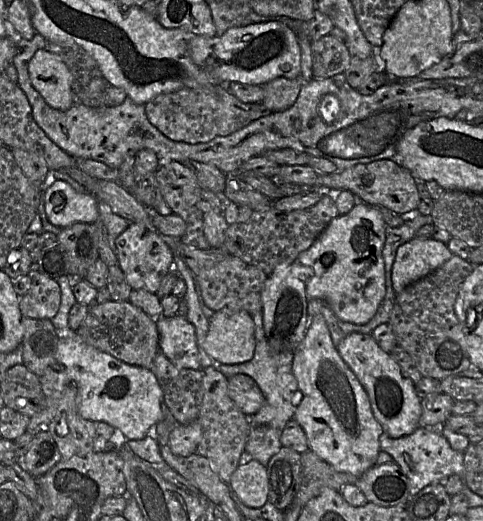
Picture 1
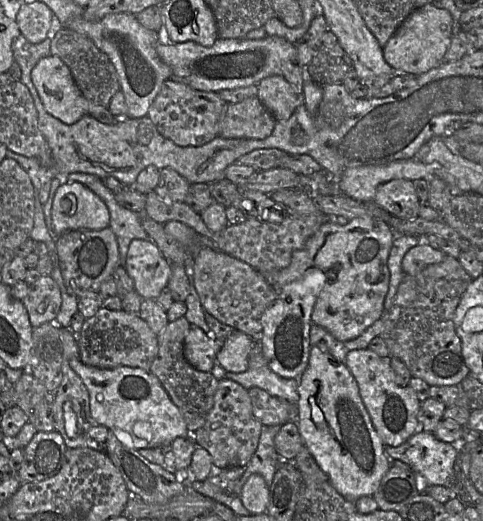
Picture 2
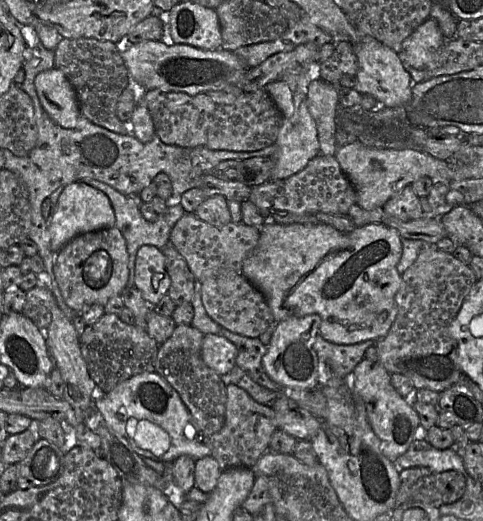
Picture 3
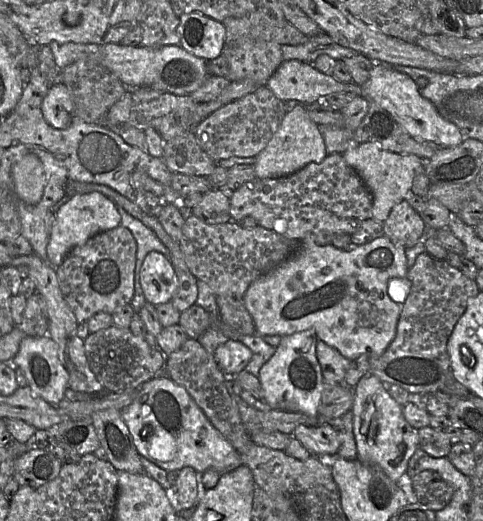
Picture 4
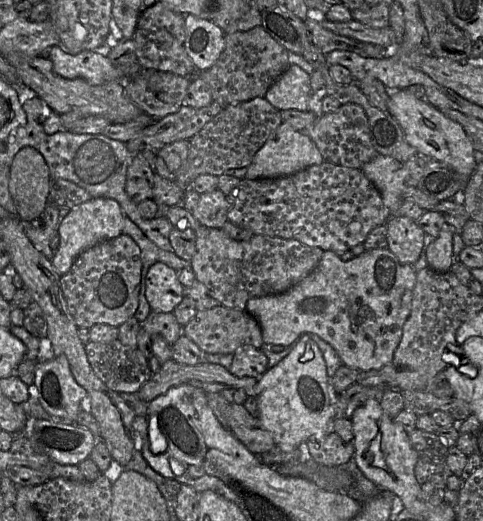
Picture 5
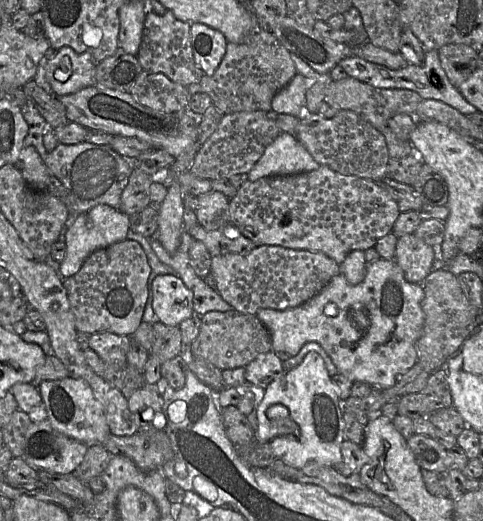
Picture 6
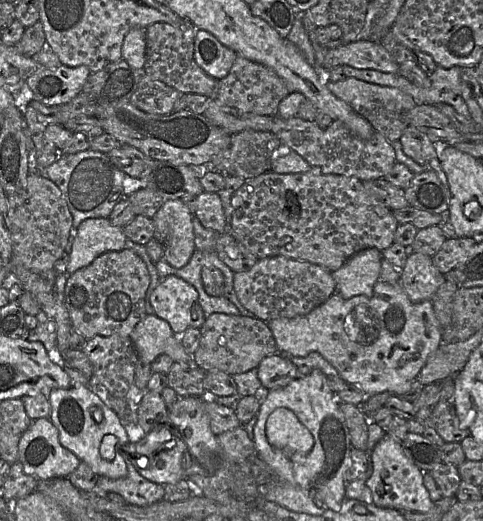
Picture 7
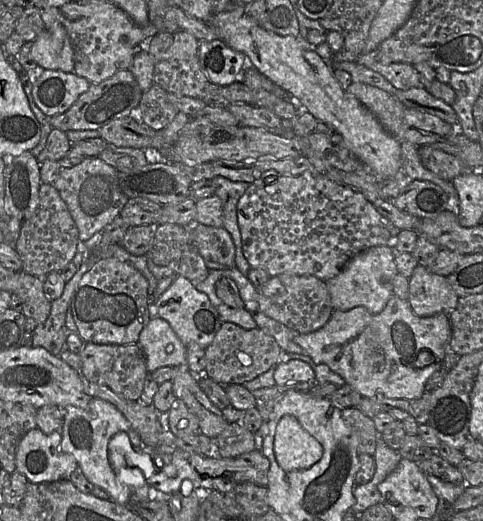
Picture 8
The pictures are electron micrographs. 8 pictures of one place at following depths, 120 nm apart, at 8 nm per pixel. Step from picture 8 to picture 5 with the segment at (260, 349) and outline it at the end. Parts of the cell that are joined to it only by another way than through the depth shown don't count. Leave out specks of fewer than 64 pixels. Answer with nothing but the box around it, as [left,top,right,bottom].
[183,306,264,355]

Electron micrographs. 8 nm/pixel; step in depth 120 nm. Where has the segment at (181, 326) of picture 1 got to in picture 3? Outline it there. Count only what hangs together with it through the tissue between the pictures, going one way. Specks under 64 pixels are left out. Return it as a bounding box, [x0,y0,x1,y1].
[201,335,237,376]

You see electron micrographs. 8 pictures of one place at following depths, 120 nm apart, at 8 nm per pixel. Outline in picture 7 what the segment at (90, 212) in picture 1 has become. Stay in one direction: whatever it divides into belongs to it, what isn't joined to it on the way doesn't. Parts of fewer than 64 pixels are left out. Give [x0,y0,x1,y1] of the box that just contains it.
[67,218,126,278]

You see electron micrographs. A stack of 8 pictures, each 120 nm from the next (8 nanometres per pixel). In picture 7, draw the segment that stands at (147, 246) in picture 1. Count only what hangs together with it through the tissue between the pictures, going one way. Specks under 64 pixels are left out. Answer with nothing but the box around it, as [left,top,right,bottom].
[151,275,206,336]

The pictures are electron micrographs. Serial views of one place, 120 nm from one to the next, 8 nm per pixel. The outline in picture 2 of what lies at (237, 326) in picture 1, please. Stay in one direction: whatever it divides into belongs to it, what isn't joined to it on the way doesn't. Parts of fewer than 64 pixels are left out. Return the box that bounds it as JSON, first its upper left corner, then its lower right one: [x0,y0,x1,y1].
[216,330,254,373]

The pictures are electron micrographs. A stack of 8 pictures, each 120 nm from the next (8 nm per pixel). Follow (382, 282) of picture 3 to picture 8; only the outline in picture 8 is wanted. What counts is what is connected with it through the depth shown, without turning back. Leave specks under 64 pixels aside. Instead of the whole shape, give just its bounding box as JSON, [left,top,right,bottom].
[295,295,452,400]

